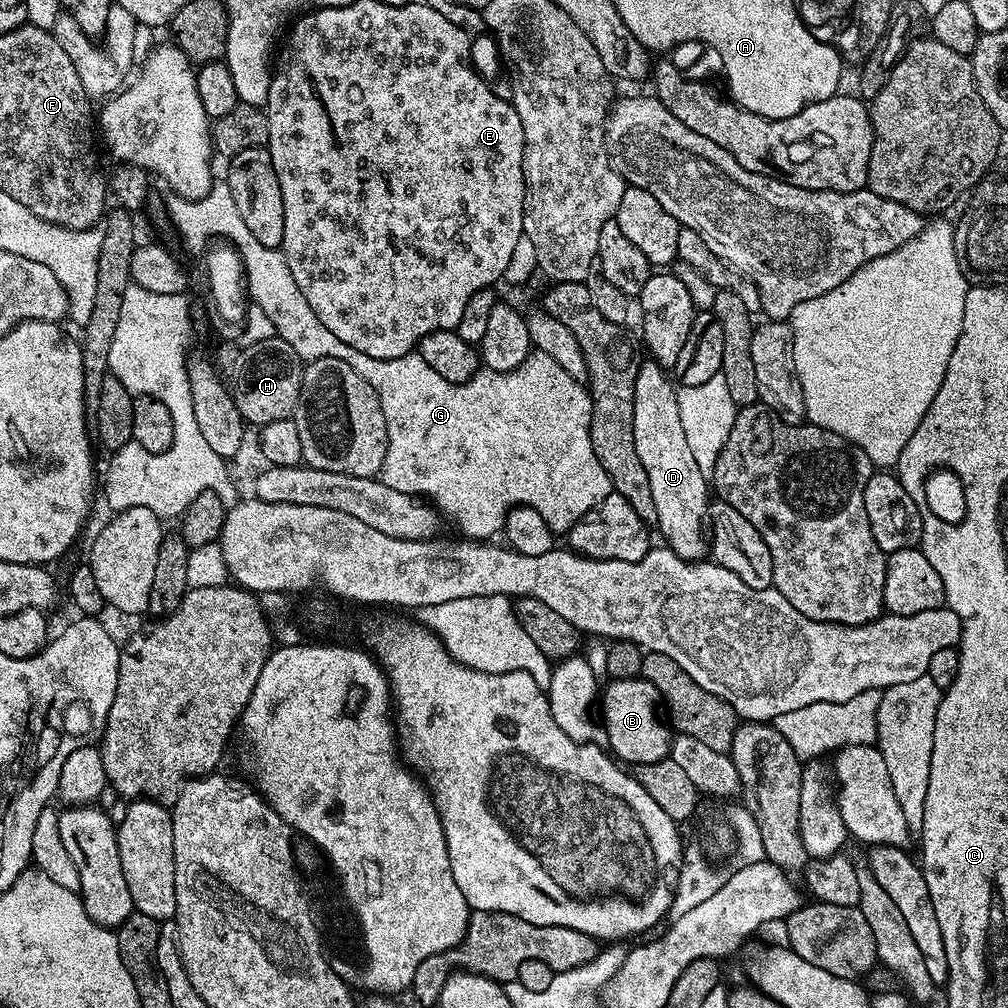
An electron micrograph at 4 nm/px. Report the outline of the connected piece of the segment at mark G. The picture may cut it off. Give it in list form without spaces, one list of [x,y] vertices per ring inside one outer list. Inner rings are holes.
[[[337,341],[336,355],[342,362],[354,366],[354,370],[358,370],[358,374],[362,374],[362,378],[366,378],[366,382],[370,382],[370,386],[374,386],[374,390],[382,402],[382,414],[386,418],[386,434],[388,435],[388,449],[382,469],[384,484],[390,486],[390,490],[402,490],[402,494],[427,498],[445,517],[453,516],[456,519],[457,526],[464,531],[461,533],[476,534],[472,532],[496,531],[499,533],[503,529],[508,512],[512,508],[524,505],[538,510],[554,533],[564,534],[568,529],[573,528],[583,516],[589,515],[597,504],[601,504],[612,493],[612,483],[606,470],[602,470],[602,462],[598,462],[598,458],[594,454],[594,446],[590,438],[593,402],[589,389],[562,370],[558,362],[550,358],[548,354],[537,350],[533,351],[526,358],[526,362],[522,362],[522,366],[509,372],[479,370],[465,384],[455,384],[442,378],[417,354],[409,354],[402,358],[390,358],[389,360],[370,358],[370,354],[362,354],[362,350],[354,350],[354,346],[346,346],[346,342]]]

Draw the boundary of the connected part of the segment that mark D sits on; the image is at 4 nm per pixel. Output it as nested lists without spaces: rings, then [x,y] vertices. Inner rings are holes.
[[[648,358],[638,370],[638,382],[634,384],[634,447],[638,449],[638,458],[646,466],[650,477],[650,491],[654,493],[654,510],[656,511],[655,527],[664,535],[663,543],[678,554],[683,560],[700,562],[706,556],[706,536],[700,533],[700,527],[706,524],[709,515],[710,480],[698,470],[694,462],[694,453],[690,451],[690,442],[686,442],[686,430],[682,430],[682,414],[678,414],[678,388],[669,373],[655,360]]]

